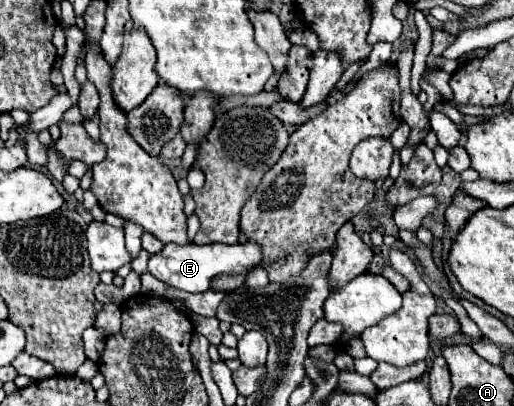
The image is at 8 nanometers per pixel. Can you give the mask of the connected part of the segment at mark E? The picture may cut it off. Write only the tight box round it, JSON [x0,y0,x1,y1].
[148,241,260,293]

